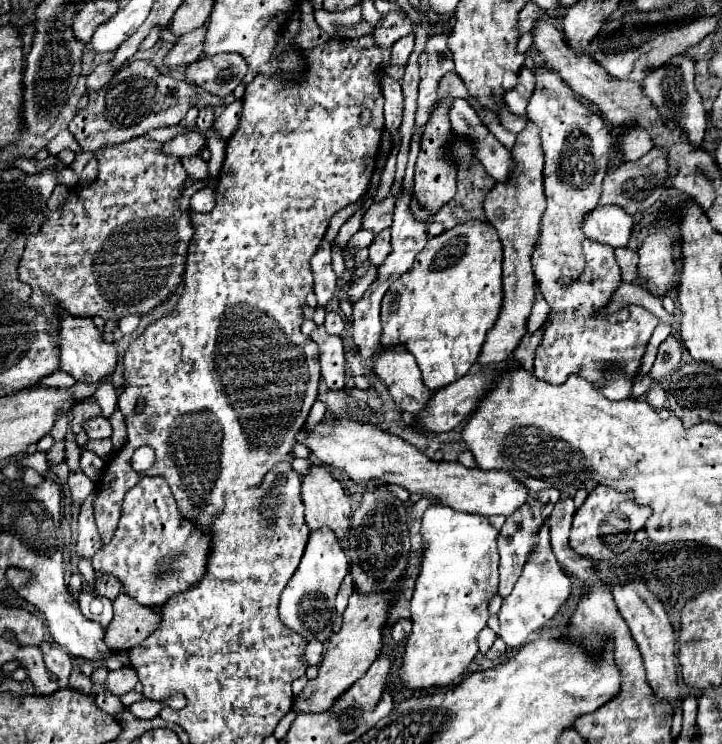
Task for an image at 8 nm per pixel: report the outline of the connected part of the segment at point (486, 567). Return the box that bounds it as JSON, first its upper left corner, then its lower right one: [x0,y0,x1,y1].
[400,503,498,689]

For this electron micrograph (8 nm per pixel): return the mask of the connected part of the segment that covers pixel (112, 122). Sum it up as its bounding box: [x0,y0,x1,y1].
[70,61,196,151]

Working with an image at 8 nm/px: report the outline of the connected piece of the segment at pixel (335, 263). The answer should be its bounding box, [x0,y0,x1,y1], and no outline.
[332,245,346,279]

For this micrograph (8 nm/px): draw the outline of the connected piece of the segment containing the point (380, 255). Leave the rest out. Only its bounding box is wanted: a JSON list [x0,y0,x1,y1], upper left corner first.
[370,229,390,265]

